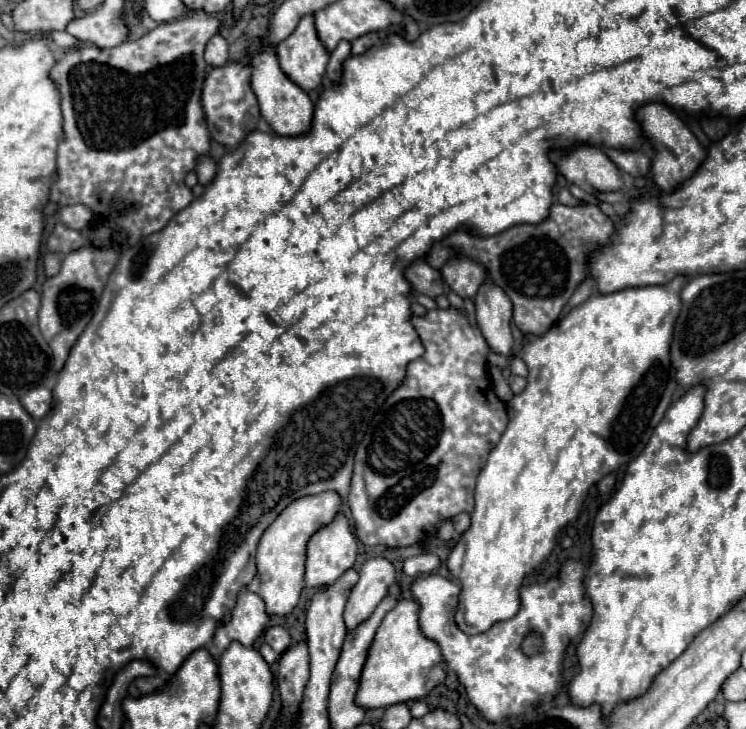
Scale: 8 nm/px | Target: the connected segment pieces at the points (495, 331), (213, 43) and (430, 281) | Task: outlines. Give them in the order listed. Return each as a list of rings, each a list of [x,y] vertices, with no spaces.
[[[488,277],[476,295],[476,321],[488,347],[504,357],[512,355],[512,303],[508,295]]]
[[[214,35],[206,45],[206,63],[210,67],[222,67],[228,61],[228,43],[222,35]]]
[[[416,261],[412,267],[406,269],[406,279],[418,293],[424,293],[432,299],[444,295],[444,279],[442,273],[430,267],[426,261]]]

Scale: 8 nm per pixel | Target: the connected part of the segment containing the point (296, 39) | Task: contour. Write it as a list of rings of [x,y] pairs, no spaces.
[[[314,15],[302,17],[290,37],[278,45],[276,55],[280,59],[282,71],[304,91],[316,89],[320,85],[328,63],[328,49],[316,33]]]

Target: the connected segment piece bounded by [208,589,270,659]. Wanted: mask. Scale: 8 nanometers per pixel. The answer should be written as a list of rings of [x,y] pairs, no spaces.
[[[242,589],[238,593],[232,619],[226,625],[218,627],[218,633],[208,645],[208,651],[212,653],[214,659],[218,659],[232,641],[240,641],[242,645],[250,647],[254,639],[266,629],[268,621],[270,621],[270,615],[266,611],[264,599],[248,589]]]

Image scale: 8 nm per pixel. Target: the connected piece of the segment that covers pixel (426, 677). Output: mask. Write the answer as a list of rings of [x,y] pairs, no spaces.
[[[402,599],[382,621],[368,651],[360,677],[356,703],[364,709],[390,707],[396,703],[416,701],[428,695],[446,679],[446,663],[436,641],[422,635],[418,625],[420,607],[414,599]]]

